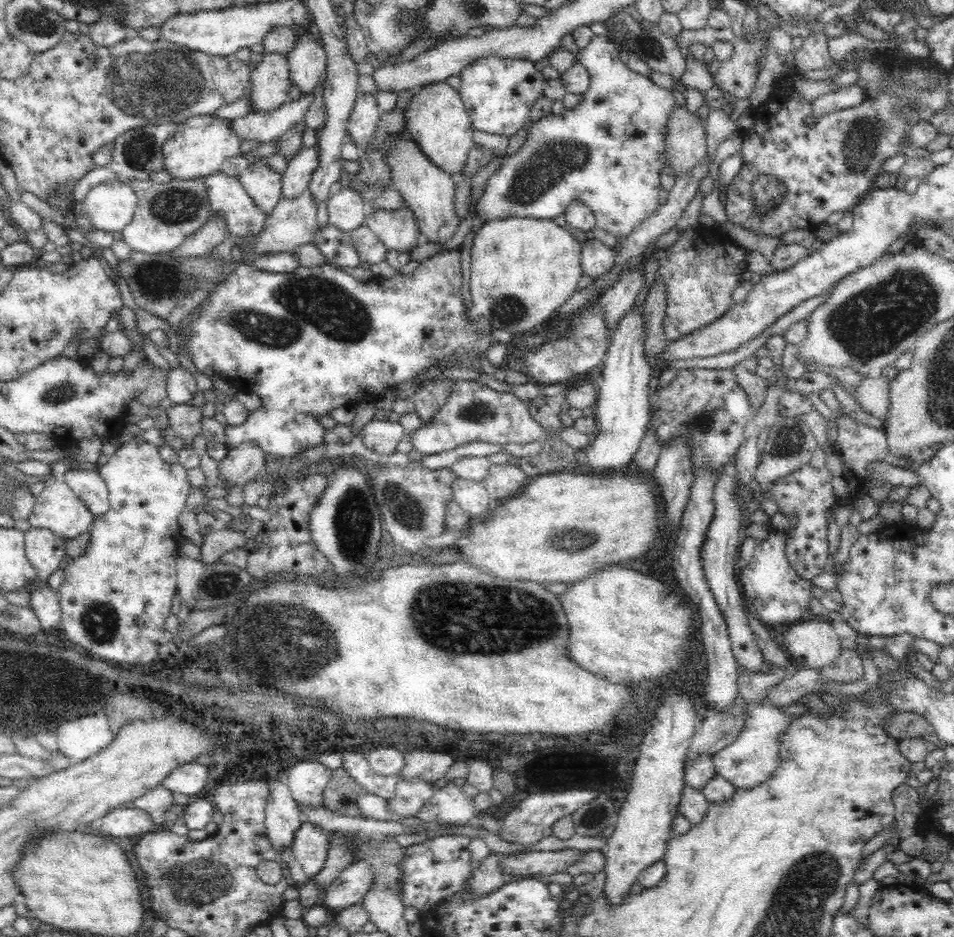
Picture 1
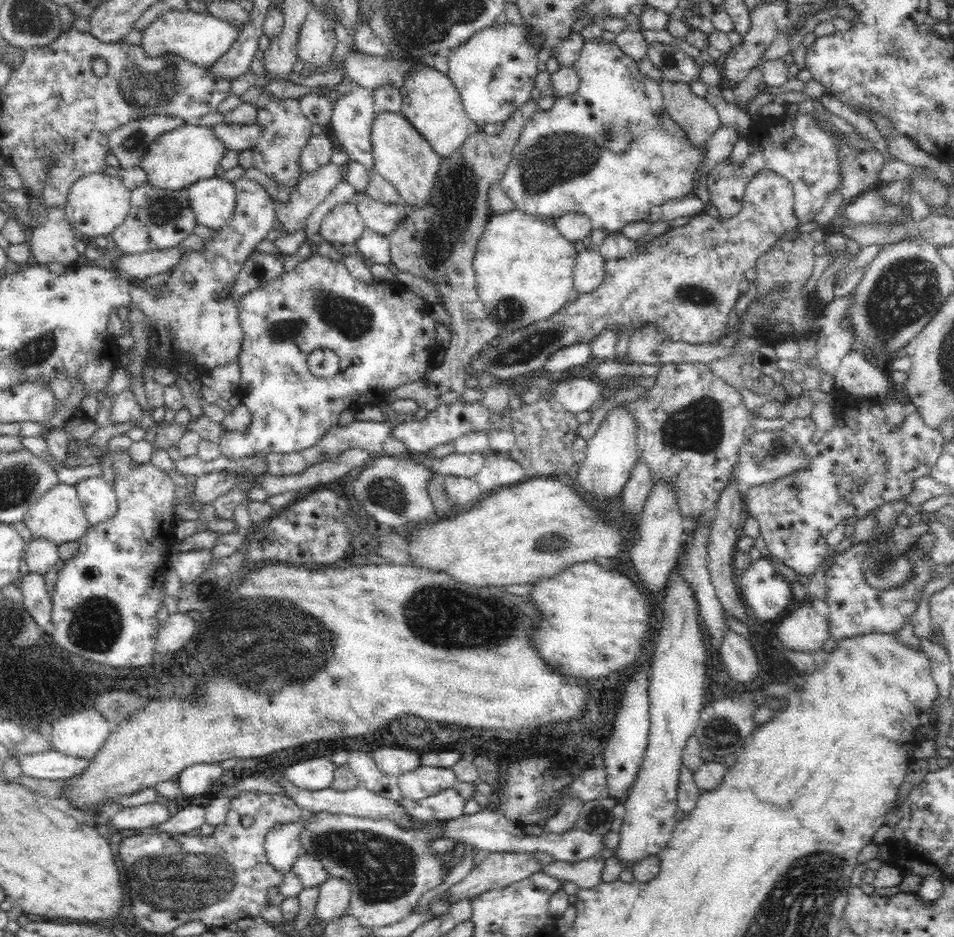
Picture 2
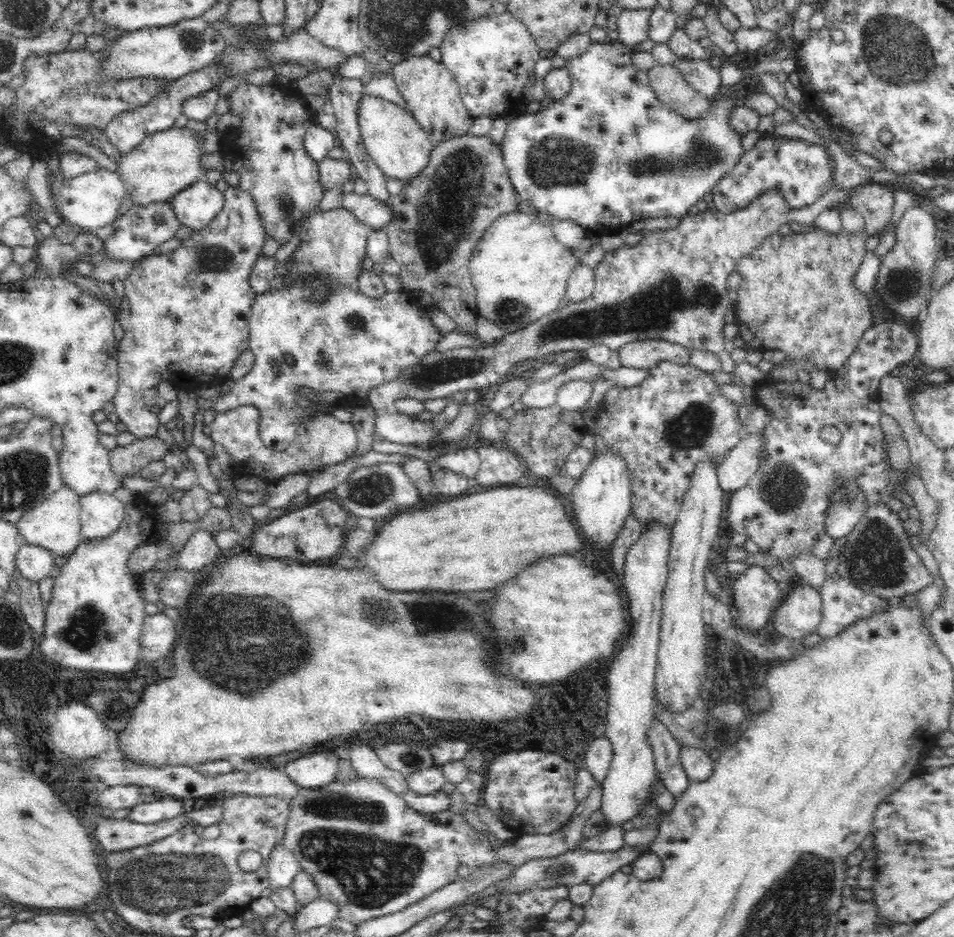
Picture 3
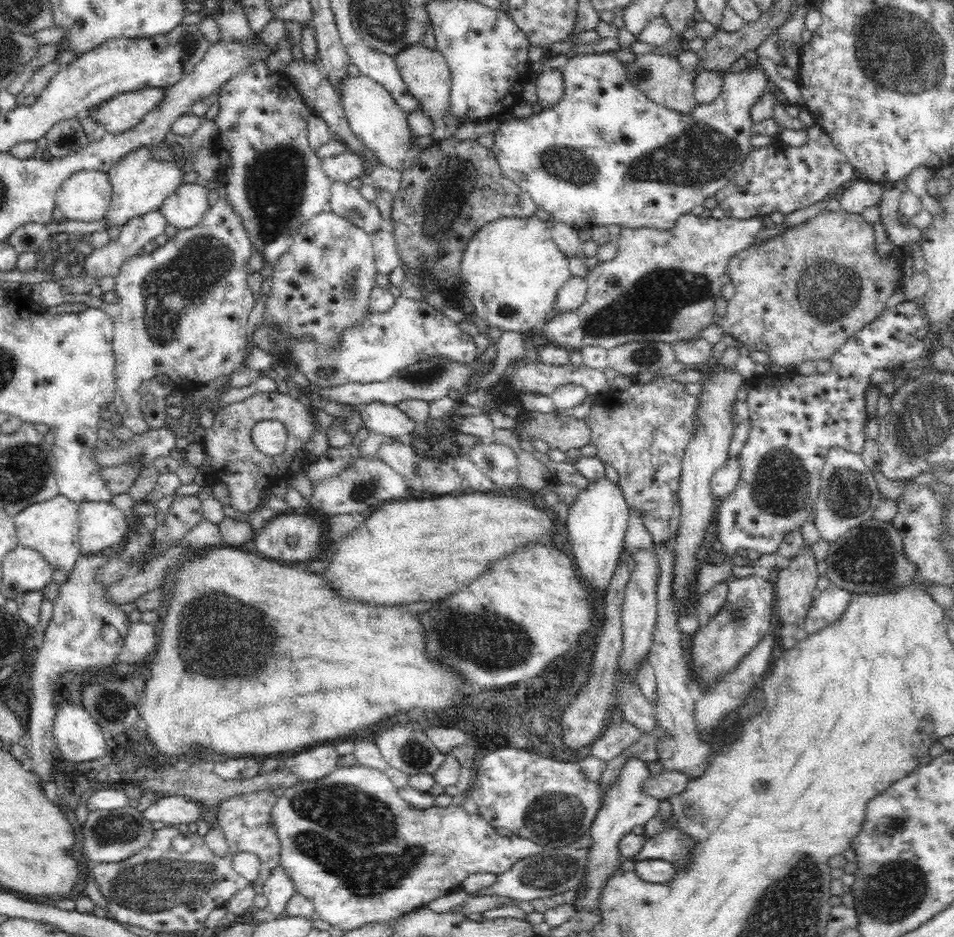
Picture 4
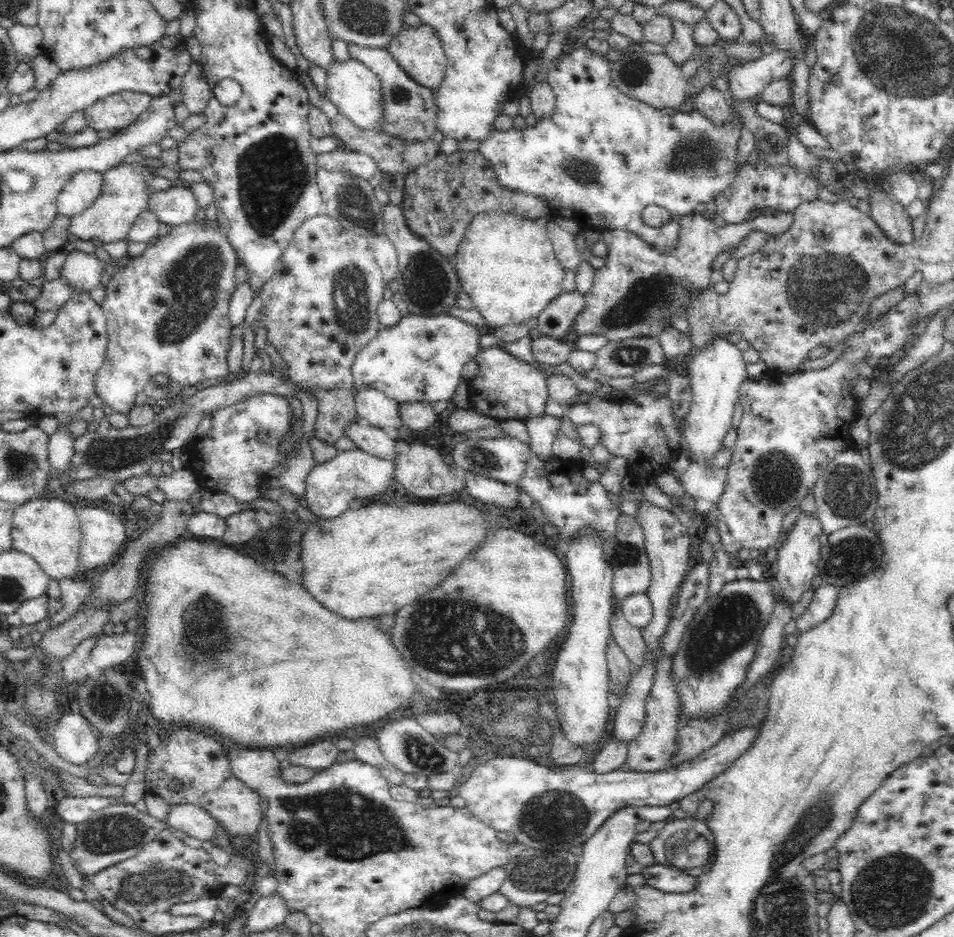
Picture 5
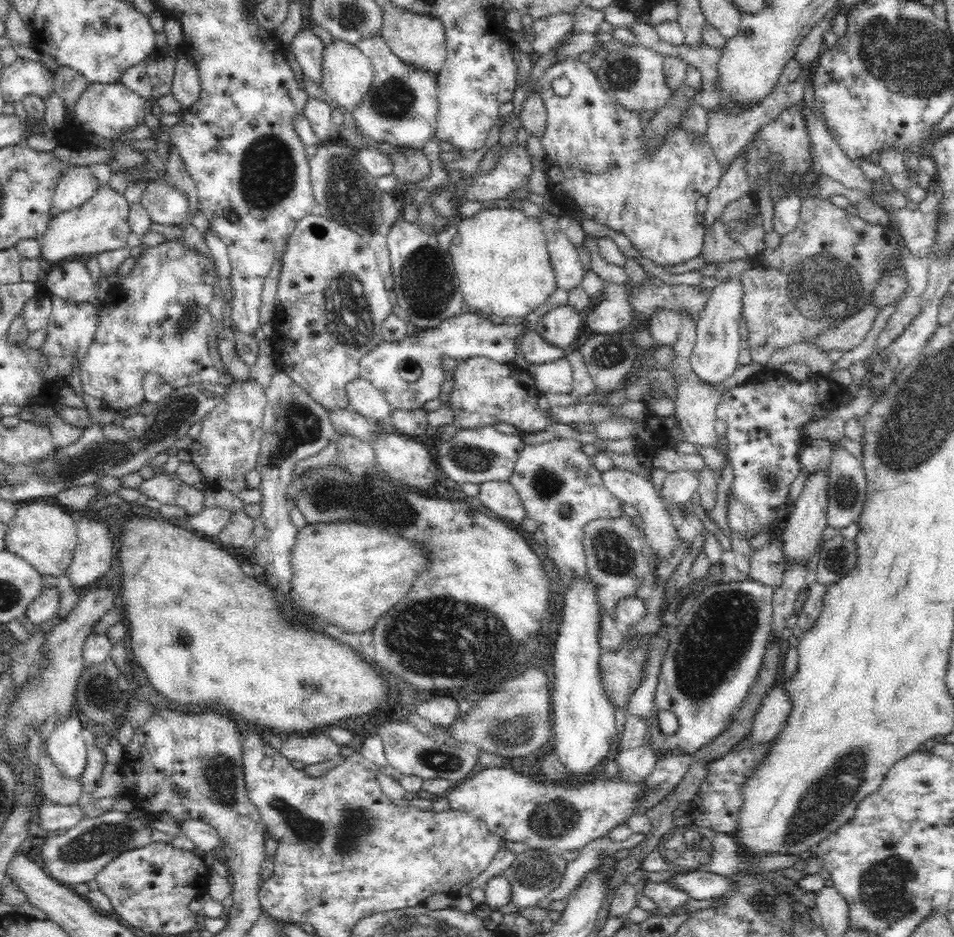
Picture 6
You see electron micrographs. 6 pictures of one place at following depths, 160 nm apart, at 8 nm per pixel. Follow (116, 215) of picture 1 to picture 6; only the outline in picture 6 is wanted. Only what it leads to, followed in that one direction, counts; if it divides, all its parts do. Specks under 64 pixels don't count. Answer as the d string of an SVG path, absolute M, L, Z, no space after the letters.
M66 165L53 194L54 213L64 213L84 204L100 186L88 166Z

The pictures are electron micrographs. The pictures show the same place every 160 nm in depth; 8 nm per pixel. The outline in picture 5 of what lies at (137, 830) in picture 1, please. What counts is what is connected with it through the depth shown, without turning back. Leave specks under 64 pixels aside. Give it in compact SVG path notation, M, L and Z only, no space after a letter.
M170 804L164 822L204 842L214 836L217 820L205 808L196 804Z

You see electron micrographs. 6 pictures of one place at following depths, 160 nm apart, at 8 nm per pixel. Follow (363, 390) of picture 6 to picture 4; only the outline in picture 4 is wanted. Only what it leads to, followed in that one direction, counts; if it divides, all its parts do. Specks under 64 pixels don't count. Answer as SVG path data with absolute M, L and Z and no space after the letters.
M371 402L361 409L363 424L372 432L389 437L405 438L413 435L416 424L396 405Z

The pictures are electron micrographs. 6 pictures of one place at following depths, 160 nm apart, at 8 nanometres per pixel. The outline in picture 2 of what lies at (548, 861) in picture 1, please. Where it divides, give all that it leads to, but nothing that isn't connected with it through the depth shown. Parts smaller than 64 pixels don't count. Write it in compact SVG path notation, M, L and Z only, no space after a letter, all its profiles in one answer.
M490 853L479 867L473 868L461 882L454 884L445 894L452 903L462 898L473 898L482 892L500 890L528 875L540 872L543 866L544 863L532 853Z

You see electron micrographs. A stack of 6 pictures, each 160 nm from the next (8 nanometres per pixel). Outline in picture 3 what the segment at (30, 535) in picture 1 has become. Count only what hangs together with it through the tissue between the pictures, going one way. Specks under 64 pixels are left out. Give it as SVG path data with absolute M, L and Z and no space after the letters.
M24 543L15 556L16 568L28 580L39 582L50 574L50 569L55 565L54 555L42 546Z

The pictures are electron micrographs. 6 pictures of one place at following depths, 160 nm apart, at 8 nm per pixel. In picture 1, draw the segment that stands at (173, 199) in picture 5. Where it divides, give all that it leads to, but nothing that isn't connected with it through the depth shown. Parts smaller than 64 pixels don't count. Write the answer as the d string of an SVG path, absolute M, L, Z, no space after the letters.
M222 171L205 177L210 203L210 216L220 213L226 217L234 238L258 235L265 227L268 215L256 206L254 199L242 186L239 175L229 176Z

